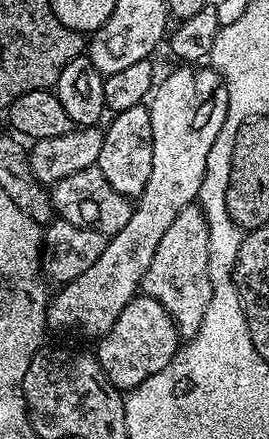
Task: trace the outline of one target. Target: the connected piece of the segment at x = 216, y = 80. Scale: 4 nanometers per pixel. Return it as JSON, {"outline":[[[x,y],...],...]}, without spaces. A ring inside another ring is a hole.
{"outline":[[[185,63],[174,73],[169,73],[165,78],[156,82],[155,88],[148,98],[149,114],[151,115],[151,135],[153,136],[153,158],[151,159],[151,179],[147,179],[147,187],[142,191],[140,197],[136,198],[135,208],[131,219],[127,223],[127,227],[123,227],[123,231],[112,234],[106,240],[103,247],[103,255],[99,255],[99,259],[95,259],[95,263],[91,263],[91,267],[87,267],[87,271],[83,271],[83,275],[79,275],[75,279],[64,282],[60,286],[61,289],[57,294],[52,294],[51,300],[47,305],[47,321],[51,326],[57,329],[66,329],[69,333],[82,333],[85,337],[93,337],[92,339],[100,339],[104,337],[107,331],[111,331],[111,327],[115,323],[115,319],[119,319],[119,311],[123,311],[123,307],[127,307],[127,303],[131,303],[131,299],[138,296],[141,288],[141,280],[143,275],[147,275],[147,271],[151,267],[151,259],[155,259],[155,251],[159,247],[159,239],[163,239],[163,235],[167,232],[167,227],[171,227],[171,223],[175,220],[175,215],[179,215],[179,211],[183,211],[183,207],[194,204],[199,195],[199,187],[203,183],[203,175],[207,171],[207,151],[211,151],[211,143],[215,143],[215,135],[219,135],[219,127],[223,127],[223,119],[227,119],[227,87],[225,80],[220,73],[212,67],[198,67],[193,63]]]}

